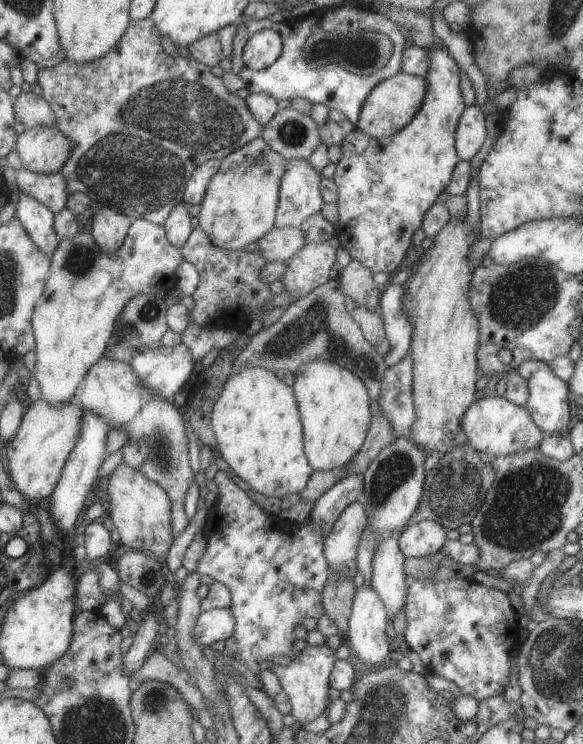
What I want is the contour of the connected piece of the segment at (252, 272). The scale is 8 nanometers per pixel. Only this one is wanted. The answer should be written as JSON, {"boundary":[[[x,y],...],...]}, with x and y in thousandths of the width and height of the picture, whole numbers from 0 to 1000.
{"boundary":[[[338,300],[310,337],[317,349],[328,352],[341,366],[341,383],[329,397],[334,409],[328,418],[328,430],[343,441],[395,440],[408,445],[436,427],[448,429],[463,419],[436,422],[470,398],[463,392],[461,382],[444,372],[446,362],[458,353],[446,337],[427,340],[372,332]]]}

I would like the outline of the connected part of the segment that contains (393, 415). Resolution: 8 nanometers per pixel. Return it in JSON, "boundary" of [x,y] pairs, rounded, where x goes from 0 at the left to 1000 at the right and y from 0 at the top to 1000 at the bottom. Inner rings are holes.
{"boundary":[[[696,477],[681,491],[660,497],[648,543],[671,569],[674,587],[700,587],[714,565],[708,539],[708,487]]]}

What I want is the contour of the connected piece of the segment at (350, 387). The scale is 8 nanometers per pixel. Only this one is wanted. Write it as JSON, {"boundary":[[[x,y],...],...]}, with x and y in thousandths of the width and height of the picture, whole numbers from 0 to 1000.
{"boundary":[[[545,481],[504,500],[503,526],[520,570],[523,606],[539,633],[587,630],[621,602],[636,574],[636,535],[628,517],[600,496]]]}

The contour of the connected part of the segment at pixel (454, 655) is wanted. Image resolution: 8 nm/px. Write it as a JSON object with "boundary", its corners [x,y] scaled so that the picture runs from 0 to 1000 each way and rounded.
{"boundary":[[[803,776],[772,781],[705,780],[700,786],[695,809],[698,841],[691,855],[702,871],[720,882],[732,903],[751,905],[774,914],[792,934],[811,935],[820,944],[847,934],[864,935],[877,902],[875,882],[889,875],[899,845],[890,837],[892,827],[878,816],[870,798]]]}

